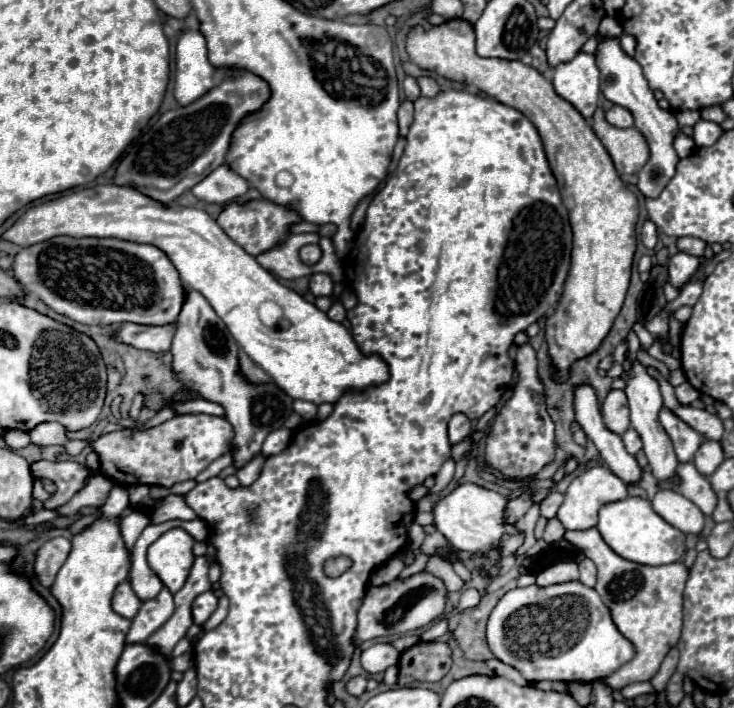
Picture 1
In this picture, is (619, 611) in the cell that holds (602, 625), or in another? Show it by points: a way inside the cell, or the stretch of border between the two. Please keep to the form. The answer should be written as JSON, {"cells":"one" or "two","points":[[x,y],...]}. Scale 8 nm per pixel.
{"cells":"two","points":[[594,588],[610,612],[610,617],[618,631],[632,643],[635,649],[635,655],[631,661],[628,661],[619,669],[604,677],[601,681]]}

